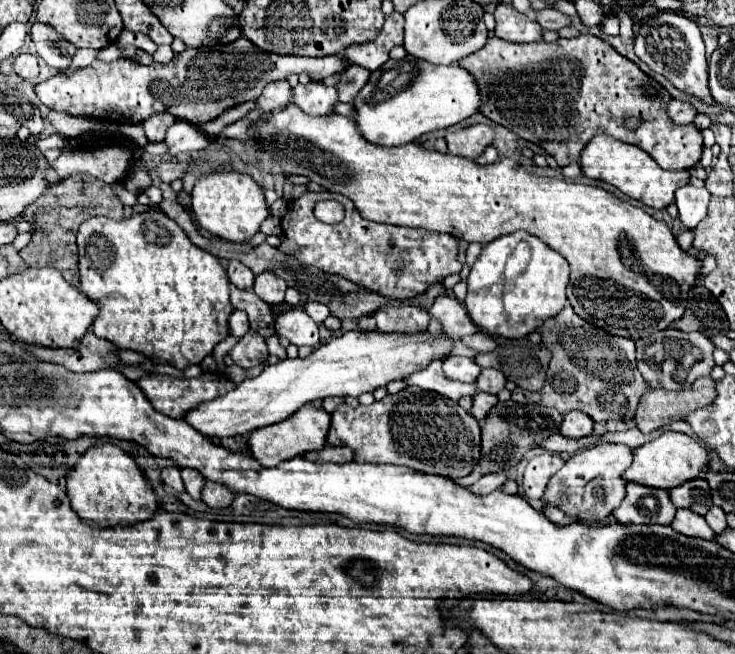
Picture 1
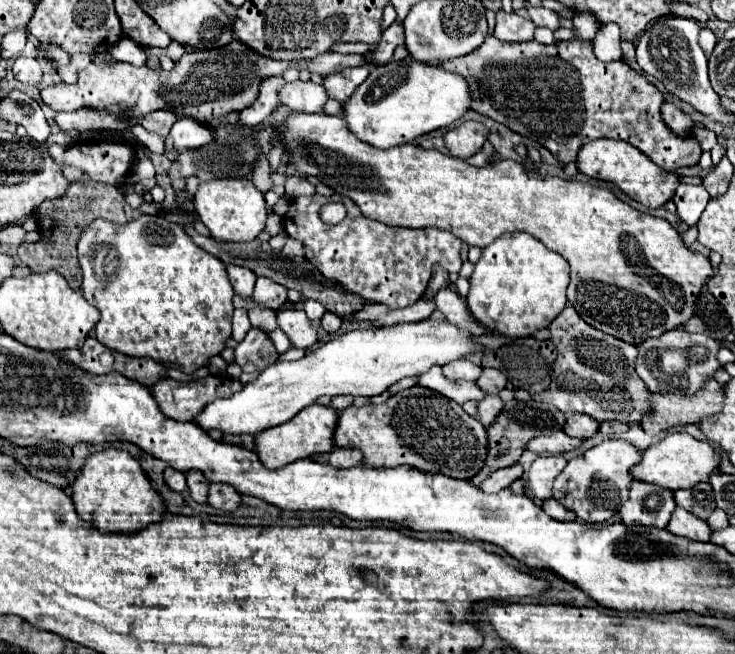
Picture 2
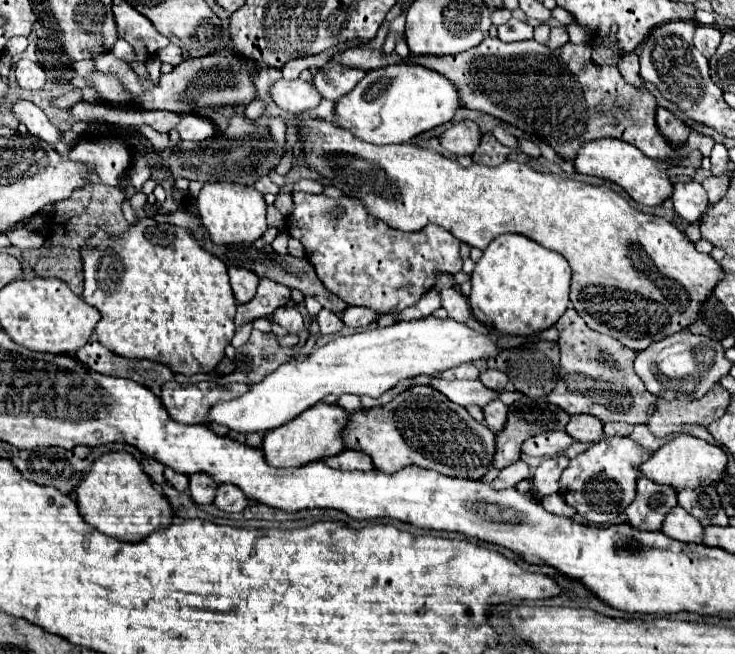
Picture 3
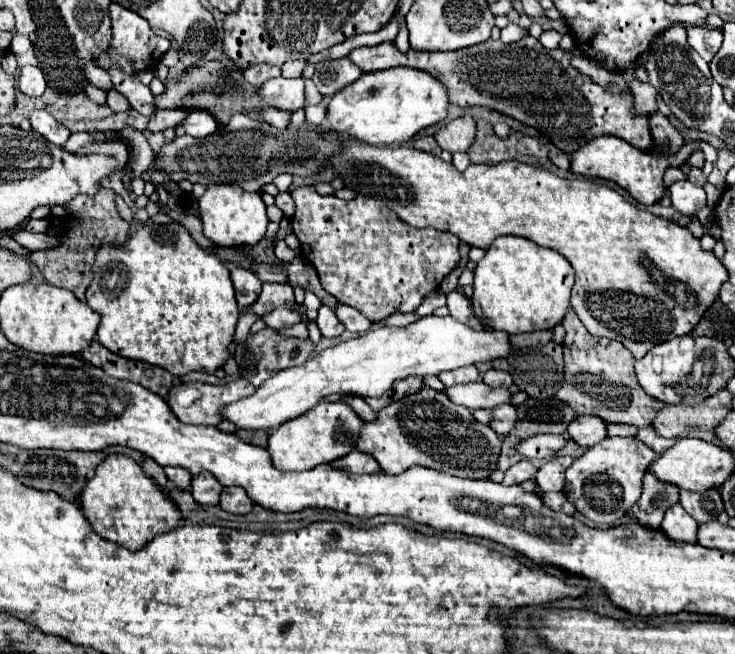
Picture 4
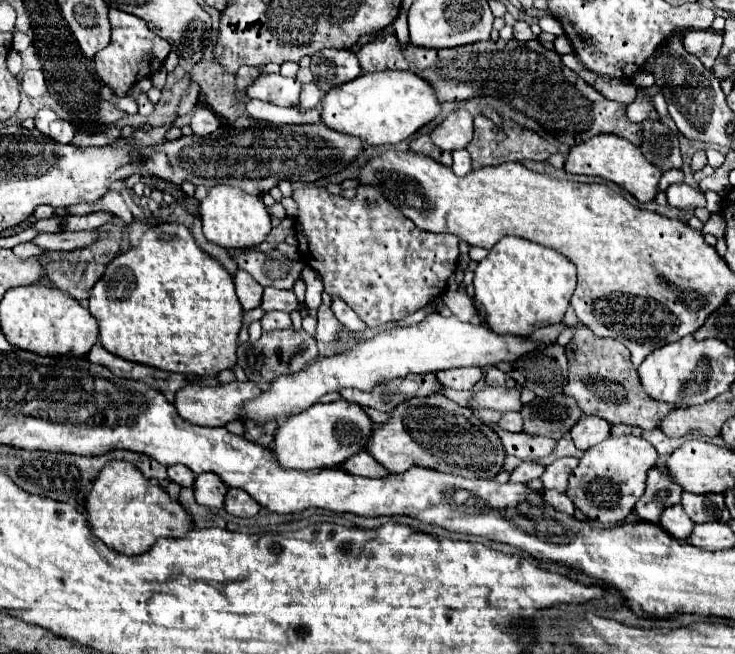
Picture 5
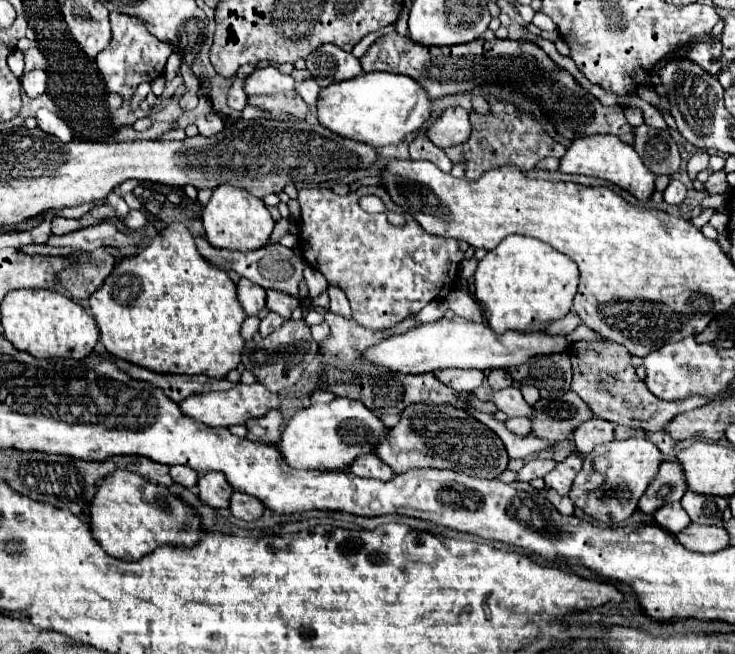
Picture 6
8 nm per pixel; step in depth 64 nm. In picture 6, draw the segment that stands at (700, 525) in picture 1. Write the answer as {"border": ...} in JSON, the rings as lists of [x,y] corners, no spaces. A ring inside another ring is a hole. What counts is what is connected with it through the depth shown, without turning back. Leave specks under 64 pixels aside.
{"border":[[[672,502],[672,504],[666,504],[662,506],[656,514],[654,514],[654,520],[660,528],[668,530],[670,534],[678,534],[682,532],[688,524],[690,524],[690,518],[688,514],[684,512],[684,508],[680,506],[680,502]]]}

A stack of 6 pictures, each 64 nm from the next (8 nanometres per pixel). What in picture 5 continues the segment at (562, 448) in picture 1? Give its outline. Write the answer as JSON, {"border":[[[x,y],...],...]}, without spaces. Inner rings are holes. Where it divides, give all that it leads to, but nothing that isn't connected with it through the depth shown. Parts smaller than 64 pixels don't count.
{"border":[[[490,422],[488,424],[502,440],[504,450],[512,456],[518,456],[522,460],[538,460],[548,456],[554,448],[556,448],[556,440],[546,438],[546,436],[528,436],[524,432],[520,434],[512,434],[512,432],[504,432],[498,424]]]}

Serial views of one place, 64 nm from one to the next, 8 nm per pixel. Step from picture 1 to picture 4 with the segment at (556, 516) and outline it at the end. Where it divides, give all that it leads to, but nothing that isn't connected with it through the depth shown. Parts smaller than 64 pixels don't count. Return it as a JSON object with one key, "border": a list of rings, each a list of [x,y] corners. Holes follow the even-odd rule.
{"border":[[[544,492],[544,494],[542,494],[542,500],[544,500],[544,504],[546,504],[548,508],[552,508],[552,510],[556,510],[556,512],[564,512],[564,514],[568,514],[568,516],[572,516],[572,514],[576,512],[576,508],[566,500],[564,492]]]}

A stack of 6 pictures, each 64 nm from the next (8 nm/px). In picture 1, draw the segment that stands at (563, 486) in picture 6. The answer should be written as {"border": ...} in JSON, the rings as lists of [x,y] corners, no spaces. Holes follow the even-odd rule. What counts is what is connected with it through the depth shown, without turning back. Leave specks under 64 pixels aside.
{"border":[[[540,454],[534,456],[528,466],[526,472],[522,476],[522,486],[524,486],[524,496],[532,498],[532,500],[540,500],[544,494],[544,488],[548,486],[548,480],[564,466],[564,460],[558,454]]]}

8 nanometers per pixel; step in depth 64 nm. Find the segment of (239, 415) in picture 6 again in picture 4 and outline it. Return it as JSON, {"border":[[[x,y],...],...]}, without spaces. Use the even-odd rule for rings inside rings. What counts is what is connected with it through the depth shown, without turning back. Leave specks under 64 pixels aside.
{"border":[[[244,378],[220,386],[190,382],[190,384],[178,384],[170,388],[168,404],[172,412],[178,416],[178,420],[184,424],[218,426],[222,422],[220,408],[244,396],[252,396],[254,390],[256,388]]]}

